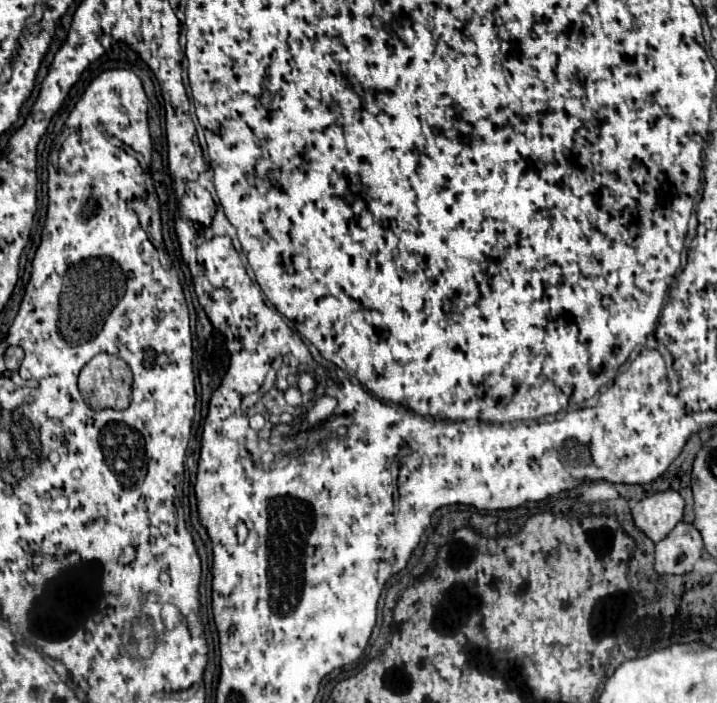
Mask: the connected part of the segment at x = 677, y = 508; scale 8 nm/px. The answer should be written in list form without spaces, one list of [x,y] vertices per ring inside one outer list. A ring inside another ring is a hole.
[[[673,489],[649,495],[633,507],[635,525],[655,543],[665,539],[681,519],[683,497]]]

